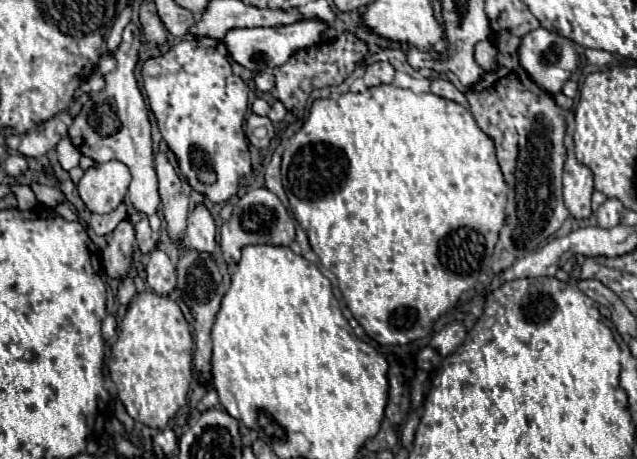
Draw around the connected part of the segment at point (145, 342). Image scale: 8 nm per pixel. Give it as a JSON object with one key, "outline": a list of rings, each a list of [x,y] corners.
{"outline":[[[143,291],[137,297],[133,297],[117,329],[117,341],[111,347],[111,359],[107,367],[111,381],[117,385],[117,395],[121,403],[135,421],[141,421],[143,425],[153,429],[165,429],[169,421],[175,417],[175,413],[187,403],[187,391],[191,383],[191,349],[191,329],[175,301],[161,297],[153,291]]]}

